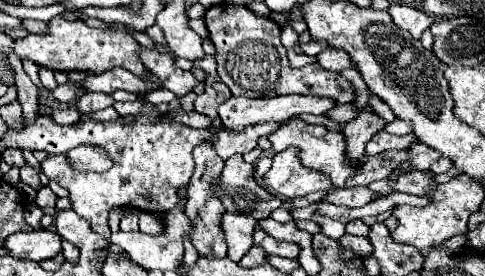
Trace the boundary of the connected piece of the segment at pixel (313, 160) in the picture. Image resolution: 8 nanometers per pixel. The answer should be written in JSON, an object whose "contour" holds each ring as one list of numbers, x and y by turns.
{"contour":[[290,121,290,123,284,123,276,135,272,133,270,135,270,143,272,143,272,151,278,153,278,151,286,151,288,147,296,147,298,149,298,155,300,155,300,161,304,167,308,169,316,169,320,173,324,173,326,177,330,177,332,185,334,187,346,187,346,181,350,177,354,177,360,167,364,165,364,161,358,161,358,163,352,163,346,155,346,139,344,139,344,133,342,131,330,131,326,127,316,127,316,125,308,125,304,121]]}

